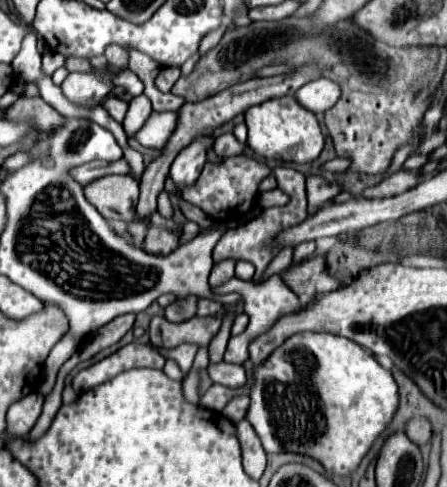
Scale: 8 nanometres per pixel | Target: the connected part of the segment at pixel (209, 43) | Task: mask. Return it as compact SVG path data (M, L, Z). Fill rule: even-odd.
M221 25L221 29L217 29L215 33L209 33L207 37L203 37L203 41L201 41L201 45L199 45L199 51L201 51L201 55L205 55L209 49L213 49L217 43L219 43L219 39L223 37L223 33L225 33L225 25Z

